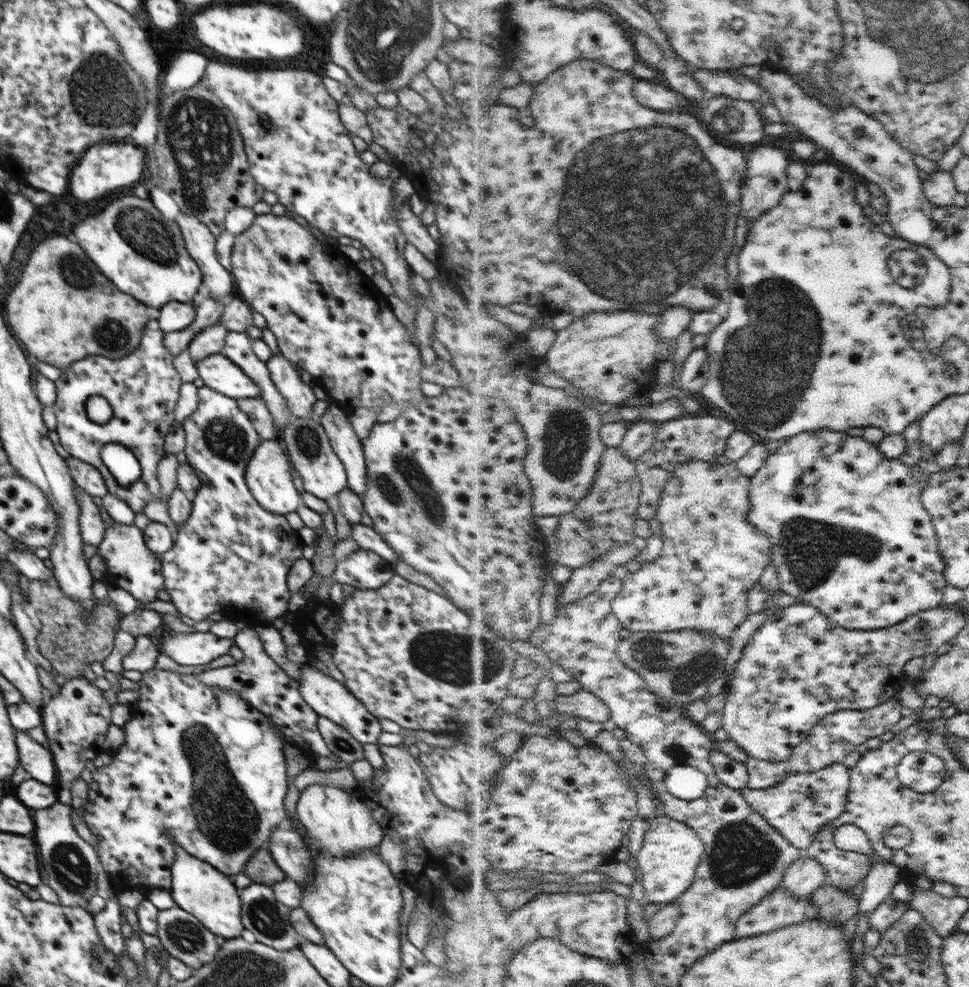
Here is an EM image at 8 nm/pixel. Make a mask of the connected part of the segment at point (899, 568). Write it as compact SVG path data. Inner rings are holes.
M820 428L820 430L808 431L804 436L796 435L784 440L784 444L770 455L768 462L756 476L752 477L751 499L753 509L750 512L750 520L772 538L774 546L773 564L778 566L781 576L781 587L787 593L824 611L838 624L844 624L852 630L880 630L890 628L896 624L906 622L910 616L918 612L930 610L940 606L942 592L946 586L946 568L942 555L938 550L938 537L932 523L932 516L922 505L921 496L924 488L928 486L928 471L922 471L918 465L904 464L902 460L888 457L879 443L874 443L866 436L852 436L847 431Z

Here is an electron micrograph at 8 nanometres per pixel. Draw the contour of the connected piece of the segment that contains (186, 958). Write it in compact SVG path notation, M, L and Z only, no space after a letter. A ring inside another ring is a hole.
M180 907L160 910L156 936L172 957L194 970L213 962L220 950L212 934L193 914Z

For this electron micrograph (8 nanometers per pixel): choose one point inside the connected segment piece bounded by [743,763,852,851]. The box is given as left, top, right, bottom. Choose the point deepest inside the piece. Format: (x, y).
(805, 804)

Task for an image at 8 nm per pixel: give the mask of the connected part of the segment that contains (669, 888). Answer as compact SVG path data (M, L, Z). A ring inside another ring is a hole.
M669 816L663 819L656 817L645 840L644 849L638 853L637 859L650 898L654 903L677 903L696 881L703 856L707 852L704 840L688 823Z

